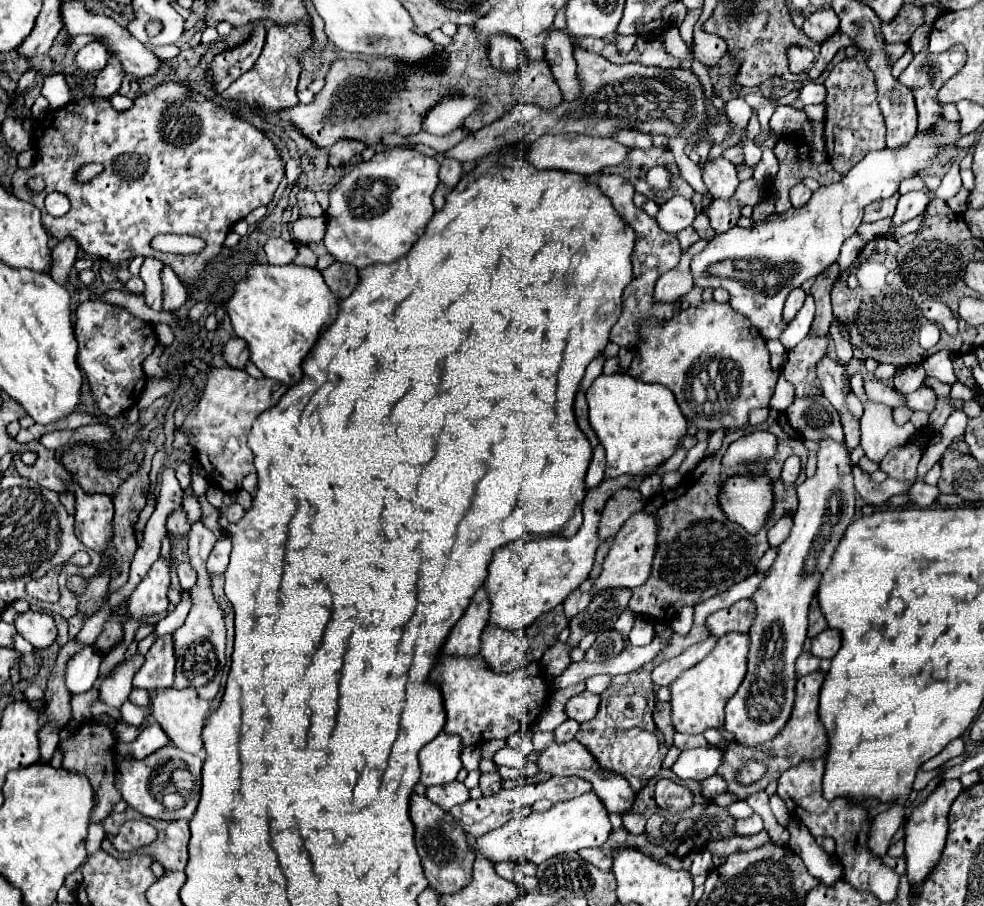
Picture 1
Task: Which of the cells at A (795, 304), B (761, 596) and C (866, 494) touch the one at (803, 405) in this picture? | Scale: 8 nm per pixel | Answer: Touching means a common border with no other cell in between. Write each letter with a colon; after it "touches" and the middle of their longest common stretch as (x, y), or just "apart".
A: apart
B: touches (832, 440)
C: apart

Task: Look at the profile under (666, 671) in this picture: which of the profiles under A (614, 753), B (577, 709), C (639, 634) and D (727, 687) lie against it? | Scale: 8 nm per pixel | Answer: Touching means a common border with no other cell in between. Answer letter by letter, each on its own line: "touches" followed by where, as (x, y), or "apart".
A: touches (673, 658)
B: apart
C: apart
D: touches (696, 663)

